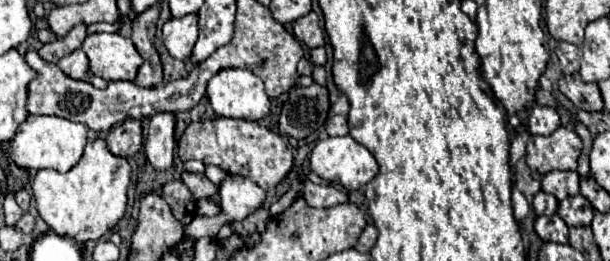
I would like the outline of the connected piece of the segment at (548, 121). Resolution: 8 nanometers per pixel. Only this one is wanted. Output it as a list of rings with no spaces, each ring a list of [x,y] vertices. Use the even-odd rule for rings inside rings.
[[[535,106],[531,116],[529,116],[529,132],[531,134],[551,134],[555,132],[557,128],[561,126],[561,120],[559,120],[559,114],[555,108],[549,108],[549,106]]]

